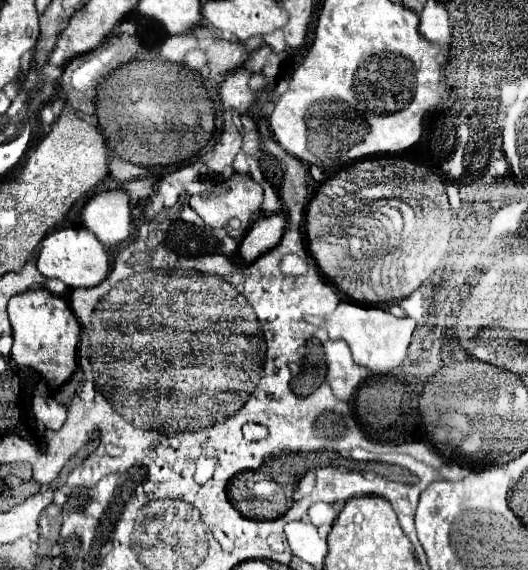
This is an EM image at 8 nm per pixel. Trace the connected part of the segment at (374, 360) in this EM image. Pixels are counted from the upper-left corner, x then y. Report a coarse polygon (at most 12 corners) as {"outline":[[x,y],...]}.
{"outline":[[340,302],[322,324],[374,374],[404,362],[416,322]]}

